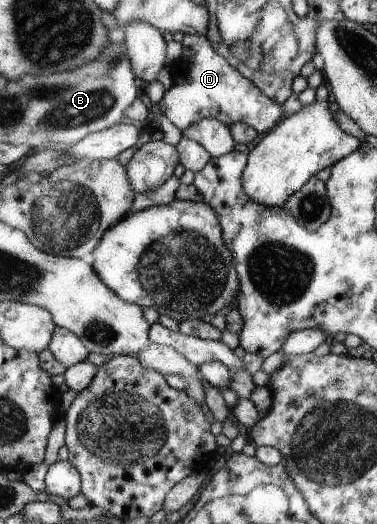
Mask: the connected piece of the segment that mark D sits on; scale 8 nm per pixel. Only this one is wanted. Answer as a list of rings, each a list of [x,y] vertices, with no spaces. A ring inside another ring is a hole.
[[[185,35],[181,44],[183,53],[178,65],[184,75],[173,78],[173,85],[164,90],[155,101],[161,112],[182,133],[202,119],[216,119],[227,127],[241,122],[255,127],[261,133],[268,132],[278,122],[282,105],[268,98],[252,81],[246,79],[224,57],[216,53],[208,37]]]

